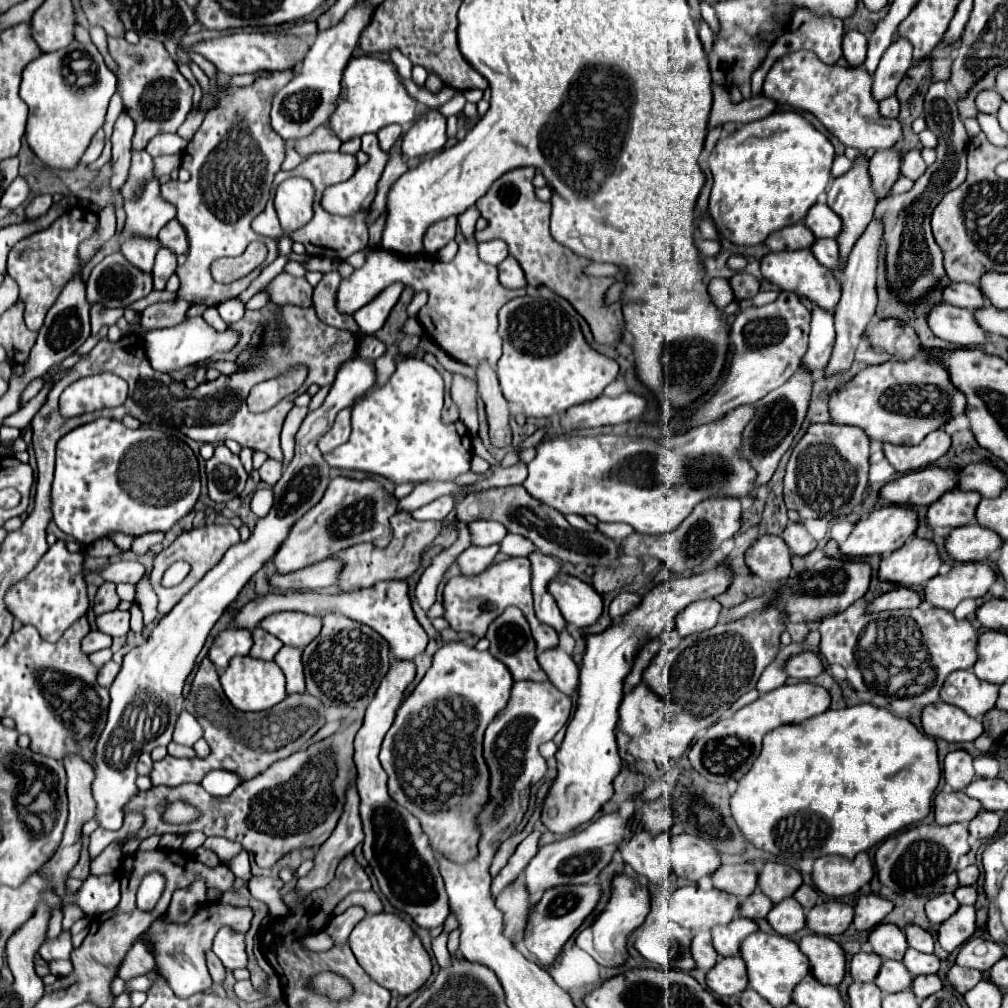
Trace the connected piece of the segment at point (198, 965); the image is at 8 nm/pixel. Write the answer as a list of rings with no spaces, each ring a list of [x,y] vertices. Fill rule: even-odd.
[[[203,903],[187,925],[165,923],[165,919],[159,917],[151,925],[151,929],[141,937],[151,943],[155,959],[157,959],[157,963],[161,963],[161,971],[167,977],[167,983],[173,989],[173,993],[179,999],[187,999],[187,997],[207,991],[211,987],[211,975],[205,965],[205,951],[211,947],[211,939],[215,937],[217,929],[223,925],[229,925],[229,927],[237,929],[237,933],[245,933],[249,929],[251,917],[253,917],[251,909],[245,909],[245,907]]]

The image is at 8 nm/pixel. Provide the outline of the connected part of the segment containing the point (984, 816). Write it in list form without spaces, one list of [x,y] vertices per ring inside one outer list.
[[[983,809],[981,815],[977,815],[975,819],[971,819],[967,827],[969,827],[969,833],[971,833],[973,837],[977,837],[977,839],[987,839],[987,837],[993,837],[993,835],[995,835],[995,831],[997,831],[997,827],[999,827],[999,821],[1001,821],[1001,819],[999,819],[997,813]]]

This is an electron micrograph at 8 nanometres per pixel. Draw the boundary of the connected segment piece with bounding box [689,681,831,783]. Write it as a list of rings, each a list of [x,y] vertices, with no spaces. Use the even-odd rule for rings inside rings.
[[[809,681],[783,685],[771,693],[765,693],[757,701],[733,713],[731,717],[709,727],[705,739],[695,741],[689,749],[691,767],[697,773],[701,773],[705,779],[715,781],[715,783],[725,783],[729,779],[739,781],[757,759],[761,751],[761,739],[767,731],[779,725],[787,725],[787,723],[803,723],[805,719],[821,715],[823,711],[829,709],[829,701],[831,701],[829,693],[821,685],[815,685]],[[731,737],[737,737],[737,739],[731,739]]]

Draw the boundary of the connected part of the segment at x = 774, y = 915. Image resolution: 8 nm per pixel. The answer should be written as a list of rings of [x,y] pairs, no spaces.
[[[789,897],[769,911],[767,921],[779,935],[791,935],[805,927],[805,911],[793,897]]]

